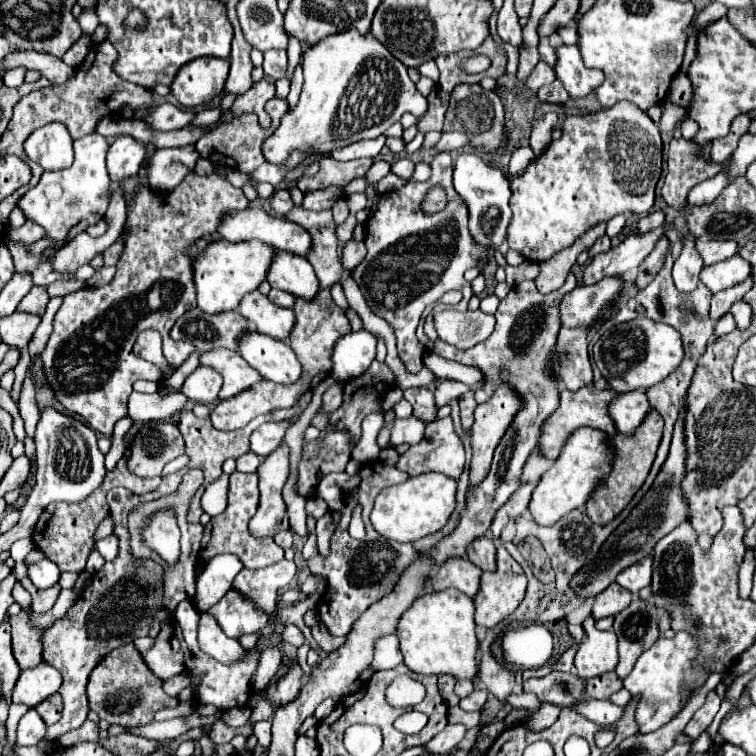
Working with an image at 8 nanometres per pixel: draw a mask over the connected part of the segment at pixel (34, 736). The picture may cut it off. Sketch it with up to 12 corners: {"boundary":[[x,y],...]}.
{"boundary":[[36,710],[18,722],[16,742],[36,746],[46,732]]}

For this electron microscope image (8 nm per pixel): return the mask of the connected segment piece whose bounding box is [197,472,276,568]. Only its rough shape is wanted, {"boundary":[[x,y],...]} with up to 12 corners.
{"boundary":[[257,473],[230,475],[228,508],[204,527],[199,563],[234,554],[246,568],[276,562],[276,542],[256,538]]}

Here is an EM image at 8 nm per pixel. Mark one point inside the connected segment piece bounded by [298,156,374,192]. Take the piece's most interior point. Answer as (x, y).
(331, 172)

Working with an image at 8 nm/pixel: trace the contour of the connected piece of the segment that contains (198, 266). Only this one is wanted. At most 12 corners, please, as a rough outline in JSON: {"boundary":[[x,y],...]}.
{"boundary":[[214,240],[194,258],[198,308],[234,310],[274,248]]}

